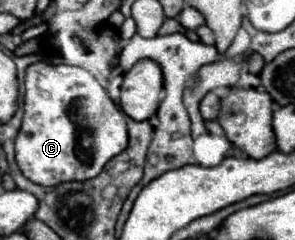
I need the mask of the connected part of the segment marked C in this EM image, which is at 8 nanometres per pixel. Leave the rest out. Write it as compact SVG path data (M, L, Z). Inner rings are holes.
M34 62L26 68L24 88L24 116L20 132L16 136L16 164L30 182L40 186L58 186L62 182L92 180L102 172L110 158L126 150L128 132L124 112L118 110L98 80L84 68Z

